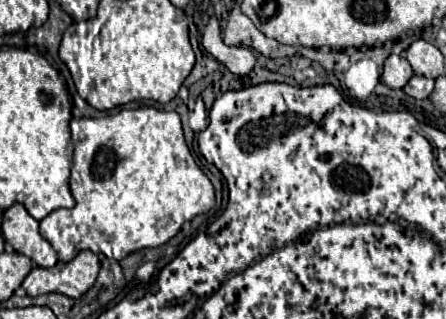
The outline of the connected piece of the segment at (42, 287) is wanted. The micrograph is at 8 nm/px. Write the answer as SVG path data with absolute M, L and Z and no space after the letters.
M80 251L70 263L56 263L52 269L32 267L22 281L28 295L62 293L66 297L82 297L96 281L101 263L92 251Z

